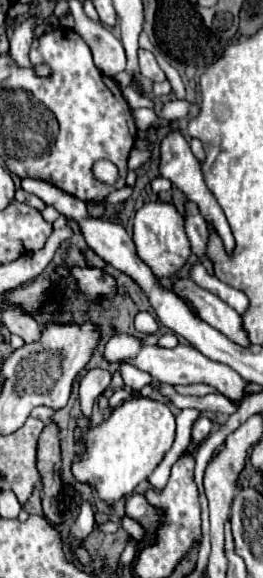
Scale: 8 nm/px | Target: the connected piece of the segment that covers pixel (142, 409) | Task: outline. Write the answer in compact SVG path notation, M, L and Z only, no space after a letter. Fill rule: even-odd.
M134 397L116 407L104 423L90 429L76 429L76 435L84 439L86 453L80 455L80 461L72 467L74 477L94 485L104 501L114 503L130 495L140 481L152 475L174 443L176 421L168 405L150 397Z

